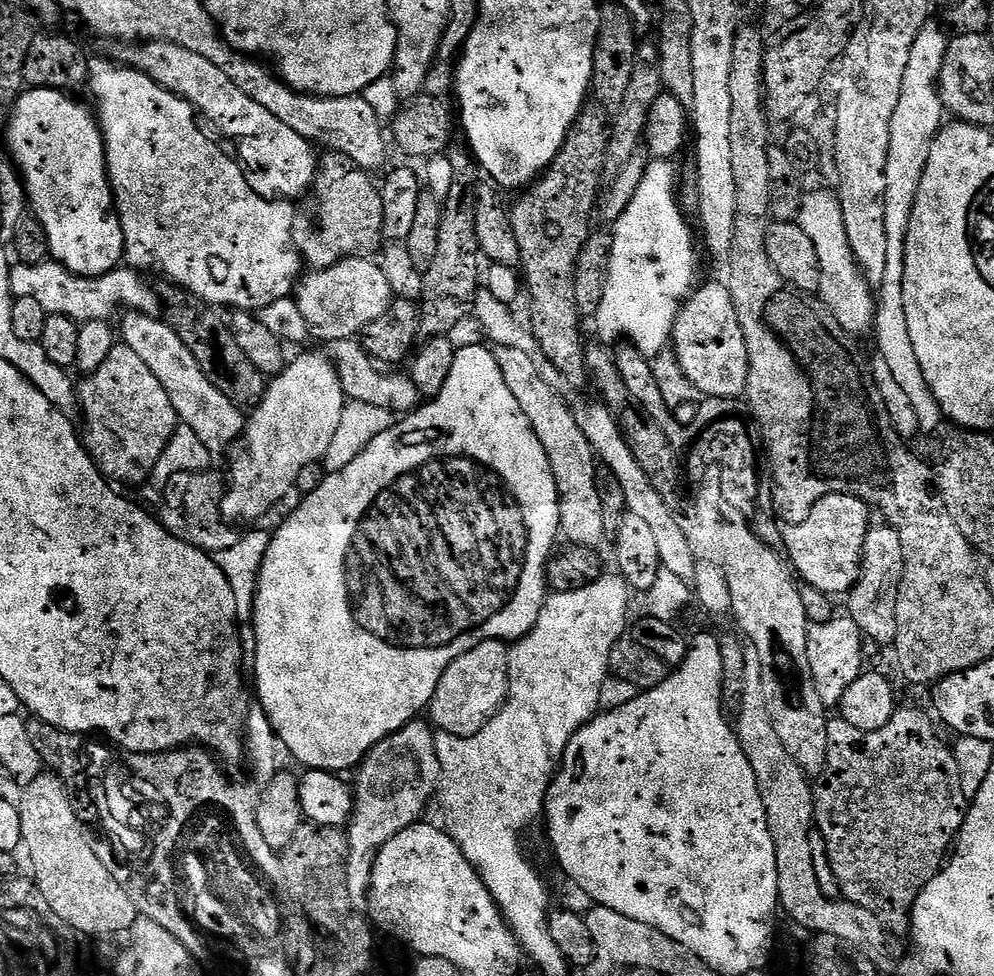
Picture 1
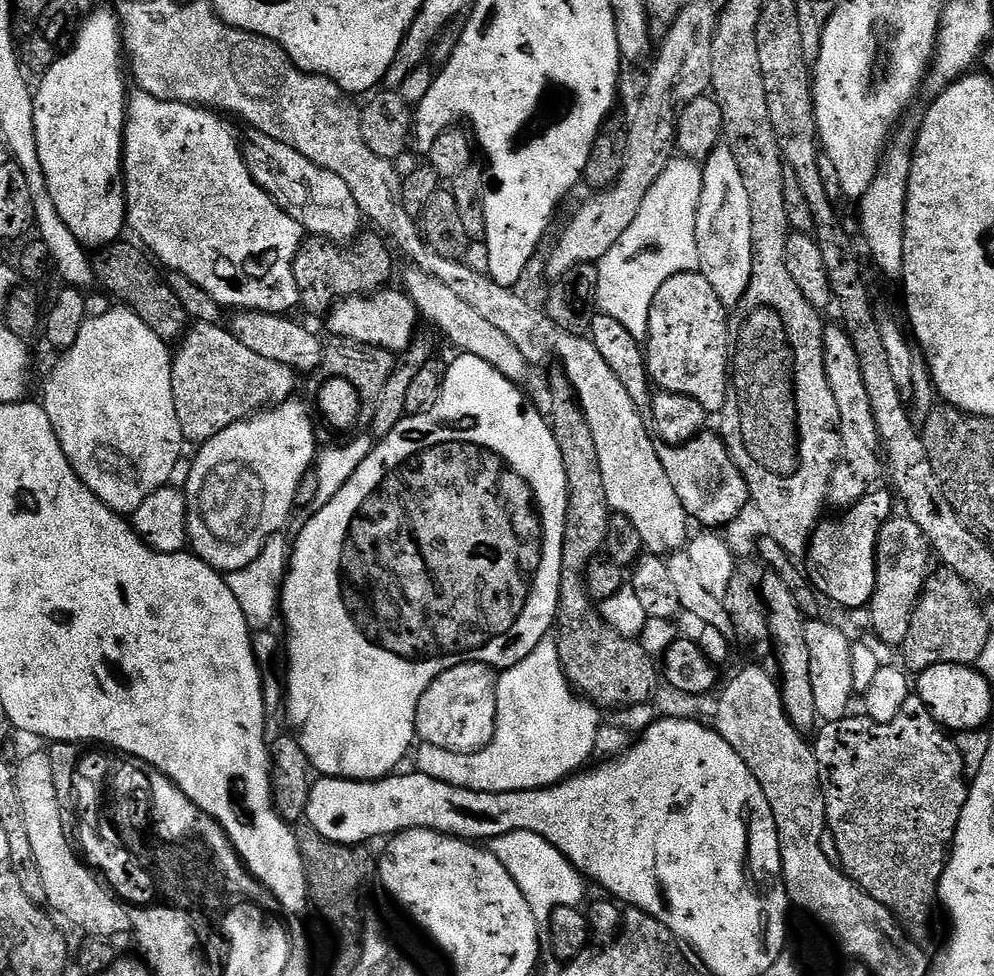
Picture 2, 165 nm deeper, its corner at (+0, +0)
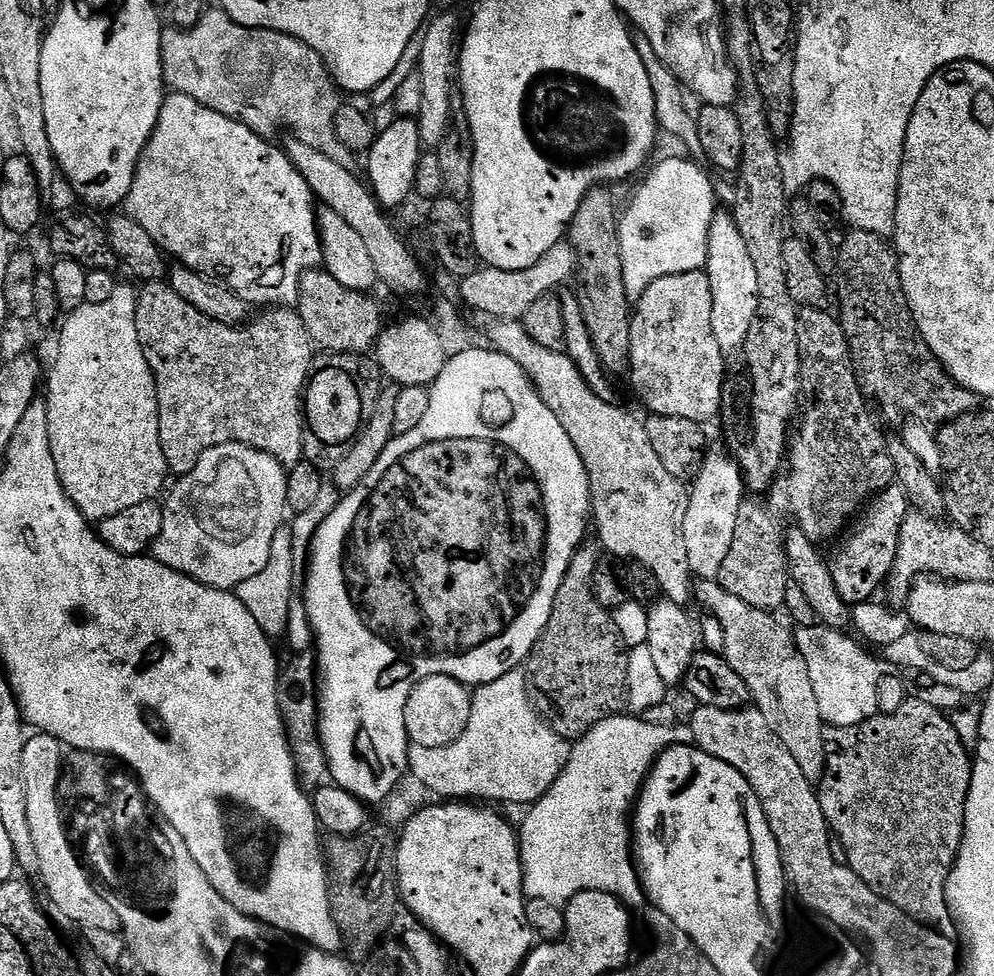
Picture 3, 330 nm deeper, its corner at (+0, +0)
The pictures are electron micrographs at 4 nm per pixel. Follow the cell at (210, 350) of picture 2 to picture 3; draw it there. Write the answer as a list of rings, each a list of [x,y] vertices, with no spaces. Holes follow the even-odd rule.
[[[148,282],[136,298],[138,338],[154,374],[160,407],[160,441],[168,471],[179,478],[198,466],[198,458],[214,446],[245,444],[270,454],[285,469],[305,459],[306,417],[304,389],[314,367],[314,345],[299,311],[292,306],[272,306],[260,317],[237,326],[206,318],[190,302],[174,294],[167,282]]]

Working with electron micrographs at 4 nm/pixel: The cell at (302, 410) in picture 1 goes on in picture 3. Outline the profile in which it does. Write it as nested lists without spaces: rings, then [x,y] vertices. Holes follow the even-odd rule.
[[[223,444],[222,446],[214,446],[210,450],[206,450],[206,454],[202,454],[202,458],[198,458],[198,466],[194,466],[194,470],[190,470],[190,474],[179,477],[175,481],[176,485],[167,493],[168,501],[163,501],[164,522],[162,524],[162,534],[158,534],[156,543],[152,545],[150,552],[155,560],[162,562],[166,566],[170,566],[176,572],[186,574],[190,578],[194,578],[198,582],[202,582],[208,588],[217,588],[223,592],[234,590],[242,582],[246,582],[246,578],[254,578],[254,574],[258,574],[266,567],[266,562],[270,562],[270,546],[274,542],[274,530],[278,530],[286,523],[286,513],[289,511],[287,504],[287,480],[288,472],[284,465],[278,463],[273,456],[266,454],[257,448],[251,448],[245,444]]]

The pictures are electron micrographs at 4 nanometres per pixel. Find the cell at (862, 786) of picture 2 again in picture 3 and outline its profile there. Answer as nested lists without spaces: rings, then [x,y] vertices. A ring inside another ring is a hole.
[[[909,698],[904,701],[894,714],[885,716],[878,714],[870,718],[865,724],[858,726],[846,726],[845,728],[824,729],[824,753],[826,754],[826,766],[824,767],[824,779],[819,781],[818,795],[822,814],[826,818],[831,835],[841,840],[843,849],[846,850],[848,867],[866,882],[866,886],[873,888],[879,896],[889,900],[894,906],[919,920],[925,926],[944,926],[940,924],[949,923],[950,913],[948,910],[948,899],[946,898],[946,886],[952,873],[952,867],[956,865],[956,856],[960,852],[960,843],[964,841],[964,815],[966,814],[966,802],[968,791],[972,781],[972,765],[974,763],[970,752],[964,748],[959,741],[958,732],[952,725],[951,719],[943,716],[932,704],[924,700]]]

